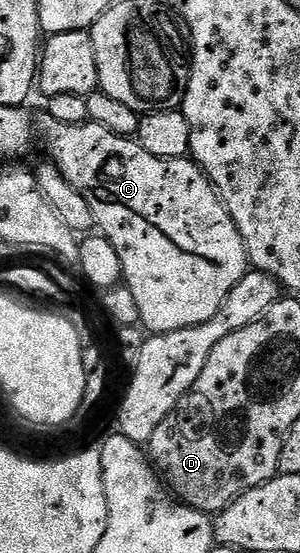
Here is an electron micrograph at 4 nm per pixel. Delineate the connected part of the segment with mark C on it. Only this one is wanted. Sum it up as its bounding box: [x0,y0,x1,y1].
[41,112,250,335]

